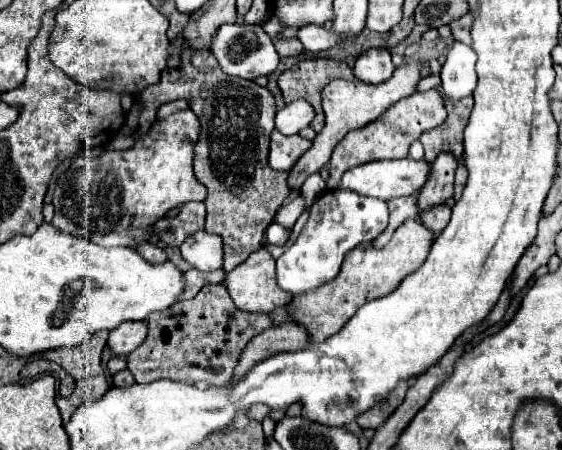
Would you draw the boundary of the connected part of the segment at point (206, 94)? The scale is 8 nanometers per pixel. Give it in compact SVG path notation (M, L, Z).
M186 47L182 51L180 67L164 69L160 81L148 85L140 95L144 99L144 107L140 111L138 137L150 129L160 105L174 99L190 99L190 109L202 123L202 135L196 145L194 175L208 189L208 197L204 201L204 229L224 239L224 271L236 269L250 253L262 247L266 227L274 221L276 209L290 195L290 187L286 183L288 173L268 167L268 143L276 115L272 93L254 81L228 77L222 73L212 53Z

